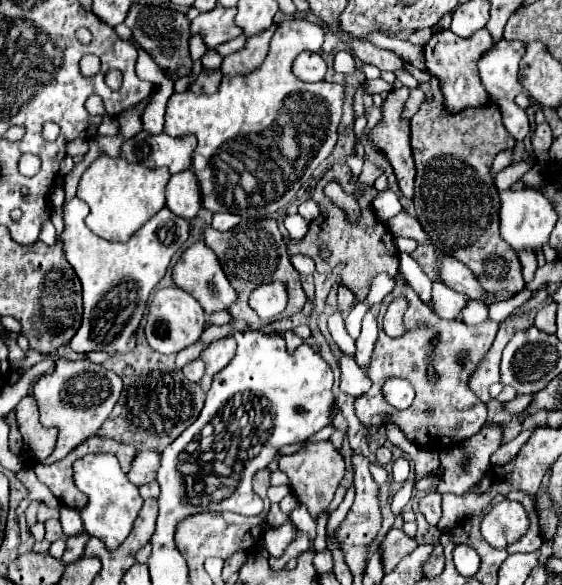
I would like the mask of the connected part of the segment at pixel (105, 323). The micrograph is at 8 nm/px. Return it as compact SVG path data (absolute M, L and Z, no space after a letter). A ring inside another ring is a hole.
M64 199L64 231L58 235L58 241L62 241L64 255L74 267L84 289L82 327L68 345L74 351L124 353L134 347L136 329L144 315L150 291L166 275L172 255L188 239L190 225L186 219L174 215L168 207L164 207L150 221L146 221L126 243L114 243L94 235L84 225L86 215L88 207L82 199Z

